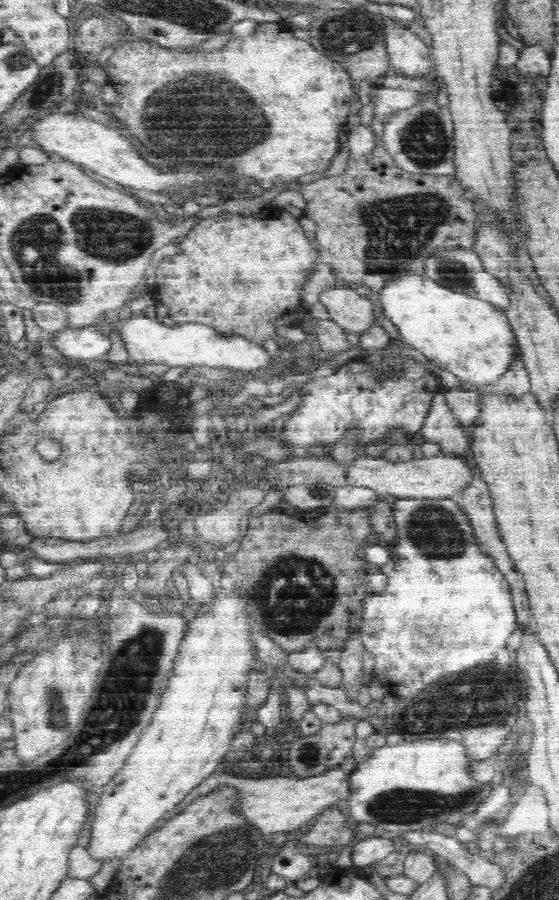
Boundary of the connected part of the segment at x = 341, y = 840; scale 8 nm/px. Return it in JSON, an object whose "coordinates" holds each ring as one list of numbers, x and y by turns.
{"coordinates":[[330,804,316,816,316,822,312,829,291,844,301,848,304,846,312,846,312,848,330,846,330,848,340,850,341,847,352,843,354,836,352,835,351,823,354,824,352,820,345,820,336,804]]}

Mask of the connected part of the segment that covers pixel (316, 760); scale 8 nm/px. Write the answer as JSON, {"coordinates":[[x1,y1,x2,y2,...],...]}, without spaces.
{"coordinates":[[345,718,338,722,324,722,315,734,301,736,297,734,291,739,290,750,284,755,284,762,300,777,309,777,322,774,328,770,338,768,340,764,351,754,355,741,355,721]]}

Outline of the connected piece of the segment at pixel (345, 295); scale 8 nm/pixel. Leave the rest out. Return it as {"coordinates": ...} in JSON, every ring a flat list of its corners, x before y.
{"coordinates":[[336,286,319,296,329,312,329,319,347,335,362,338,377,321,373,300,356,293,354,289]]}

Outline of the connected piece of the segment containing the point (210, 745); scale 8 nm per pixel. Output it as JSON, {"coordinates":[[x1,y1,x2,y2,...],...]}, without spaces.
{"coordinates":[[220,579,221,590,216,602,206,614,195,617,188,636,183,638,179,653,173,667,172,678,168,688,156,708,152,724,149,724,139,736,135,748,128,756,124,767,114,778,102,788,100,802,96,807,96,818,92,825,91,839,87,848,97,858,103,861,117,855,122,858,130,852,140,836,148,832,152,822,172,804,178,804,184,798,184,792,190,792,204,776,216,770,218,762,226,754,226,746,232,740,232,728,236,726,236,712,240,712,240,700,245,696,245,670,256,668,253,659,253,636,248,617,243,613,242,606,231,588,223,579]]}

